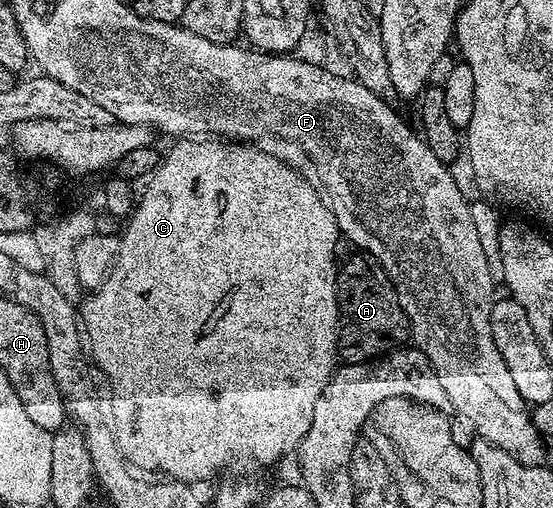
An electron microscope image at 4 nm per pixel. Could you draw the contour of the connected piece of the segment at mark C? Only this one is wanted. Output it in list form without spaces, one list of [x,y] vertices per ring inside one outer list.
[[[182,138],[182,139],[179,139],[179,140],[178,140],[178,141],[177,141],[177,143],[175,143],[175,144],[178,144],[178,145],[176,145],[176,146],[175,146],[175,148],[174,148],[174,149],[172,149],[172,150],[171,150],[171,152],[170,152],[170,153],[168,153],[168,154],[167,154],[167,156],[166,156],[166,153],[165,153],[165,155],[163,155],[163,156],[162,156],[162,157],[161,157],[161,160],[160,160],[160,163],[159,163],[159,165],[158,165],[158,167],[157,167],[157,168],[155,168],[155,169],[154,169],[154,171],[153,171],[153,172],[151,172],[151,173],[150,173],[150,175],[149,175],[149,177],[148,177],[148,179],[147,179],[147,180],[146,180],[146,181],[145,181],[145,184],[146,184],[146,183],[147,183],[147,184],[146,184],[146,189],[144,189],[144,190],[143,190],[143,192],[140,192],[140,195],[139,195],[139,196],[138,196],[138,197],[137,197],[137,200],[136,200],[136,203],[135,203],[135,206],[134,206],[134,211],[133,211],[133,212],[131,212],[131,213],[130,213],[130,215],[129,215],[129,217],[128,217],[128,219],[127,219],[127,220],[126,220],[126,221],[125,221],[125,224],[126,224],[126,223],[127,223],[127,224],[126,224],[126,229],[124,229],[124,230],[123,230],[123,232],[120,232],[120,239],[121,239],[121,241],[122,241],[122,245],[121,245],[121,246],[120,246],[120,250],[119,250],[119,251],[118,251],[118,257],[117,257],[117,258],[116,258],[116,262],[115,262],[115,263],[114,263],[114,269],[113,269],[113,270],[112,270],[112,271],[111,271],[111,272],[110,272],[110,275],[109,275],[109,276],[107,276],[107,277],[106,277],[106,280],[105,280],[105,281],[104,281],[104,282],[103,282],[103,283],[102,283],[102,284],[101,284],[101,286],[99,286],[99,288],[97,288],[97,289],[96,289],[96,291],[95,291],[95,292],[94,292],[94,293],[93,293],[93,294],[90,294],[90,295],[87,295],[87,296],[90,296],[90,297],[88,297],[88,298],[87,298],[87,300],[86,300],[86,301],[84,301],[84,302],[83,302],[83,304],[82,304],[82,306],[81,306],[81,304],[80,304],[80,325],[81,325],[81,331],[82,331],[82,332],[83,332],[83,333],[84,333],[84,340],[85,340],[85,343],[86,343],[86,344],[87,344],[87,345],[88,345],[88,352],[89,352],[89,355],[90,355],[90,356],[91,356],[91,357],[92,357],[92,359],[93,359],[93,361],[94,361],[94,363],[95,363],[95,364],[97,364],[97,366],[98,366],[98,369],[100,369],[100,371],[101,371],[101,372],[102,372],[102,375],[103,375],[103,377],[104,377],[104,380],[105,380],[105,383],[106,383],[106,384],[107,384],[107,385],[108,385],[108,412],[109,412],[109,417],[110,417],[110,423],[111,423],[111,425],[112,425],[112,427],[113,427],[113,430],[114,430],[114,436],[115,436],[115,438],[116,438],[116,439],[118,439],[118,449],[120,449],[120,450],[121,450],[121,451],[122,451],[122,456],[123,456],[123,458],[124,458],[124,459],[125,459],[125,460],[126,460],[126,462],[127,462],[127,464],[129,464],[129,465],[131,465],[131,466],[133,466],[133,467],[134,467],[134,468],[135,468],[135,469],[138,469],[138,468],[143,468],[143,470],[142,470],[142,469],[138,469],[138,470],[141,470],[141,471],[142,471],[142,472],[143,472],[143,473],[146,473],[146,474],[161,474],[161,475],[162,475],[162,476],[163,476],[163,477],[166,477],[166,478],[169,478],[169,479],[171,479],[171,480],[182,480],[182,481],[183,481],[183,482],[185,482],[185,483],[186,483],[186,484],[192,484],[192,485],[197,485],[197,484],[198,484],[198,483],[199,483],[199,481],[198,481],[198,480],[210,480],[210,479],[212,479],[212,478],[213,478],[213,476],[214,476],[214,475],[216,475],[216,474],[217,474],[217,472],[226,472],[226,471],[228,471],[228,470],[229,470],[229,468],[234,468],[234,467],[236,467],[236,466],[237,466],[237,464],[251,464],[251,466],[252,466],[252,467],[254,467],[254,468],[266,468],[266,467],[268,467],[268,466],[269,466],[269,464],[274,464],[274,463],[276,463],[276,462],[277,462],[277,460],[282,460],[282,459],[284,459],[284,458],[285,458],[285,456],[286,456],[286,455],[288,455],[288,454],[289,454],[289,452],[290,452],[290,455],[291,455],[291,453],[293,453],[293,452],[294,452],[294,451],[295,451],[295,449],[297,449],[297,446],[298,446],[298,443],[299,443],[299,442],[300,442],[300,441],[301,441],[301,440],[302,440],[302,439],[303,439],[303,438],[304,438],[304,434],[308,434],[308,426],[312,426],[312,410],[316,410],[316,402],[317,402],[317,401],[318,401],[318,399],[319,399],[319,398],[320,398],[320,394],[324,394],[324,386],[328,386],[328,382],[329,382],[329,381],[330,381],[330,377],[331,377],[331,376],[333,376],[333,375],[334,375],[334,373],[335,373],[335,371],[336,371],[336,363],[335,363],[335,364],[334,364],[334,360],[335,360],[335,361],[336,361],[336,353],[337,353],[337,351],[338,351],[338,299],[337,299],[337,298],[336,298],[336,282],[337,282],[337,281],[338,281],[338,268],[337,268],[337,267],[336,267],[336,260],[335,260],[335,264],[334,264],[334,247],[336,247],[336,246],[337,246],[337,244],[338,244],[338,240],[339,240],[339,241],[340,241],[340,233],[339,233],[339,231],[338,231],[338,223],[337,223],[337,222],[335,222],[335,221],[334,221],[334,219],[333,219],[333,218],[332,218],[332,214],[331,214],[331,213],[330,213],[330,211],[328,211],[328,210],[327,210],[327,209],[326,209],[326,204],[325,204],[325,202],[324,202],[324,201],[323,201],[323,200],[321,200],[321,199],[320,199],[320,197],[319,197],[319,196],[318,196],[318,192],[317,192],[317,190],[316,190],[316,189],[314,189],[314,185],[313,185],[313,184],[311,184],[311,183],[310,183],[310,181],[309,181],[309,179],[307,179],[307,177],[306,177],[306,176],[305,176],[305,175],[302,175],[302,174],[299,174],[299,173],[298,173],[298,172],[297,172],[297,171],[295,171],[295,169],[294,169],[294,168],[293,168],[293,167],[291,167],[291,165],[289,165],[289,164],[287,164],[287,163],[286,163],[286,161],[284,161],[284,160],[278,160],[278,159],[276,159],[276,158],[275,158],[275,156],[270,156],[270,155],[269,155],[269,154],[267,154],[267,152],[262,152],[262,151],[260,151],[260,150],[259,150],[259,148],[257,148],[257,147],[256,147],[256,146],[255,146],[255,145],[253,145],[253,144],[244,144],[244,143],[241,143],[241,142],[227,142],[227,141],[224,141],[224,140],[220,140],[220,139],[217,139],[217,138],[199,138],[199,139],[196,139],[196,140],[187,140],[187,139],[185,139],[185,138]]]

